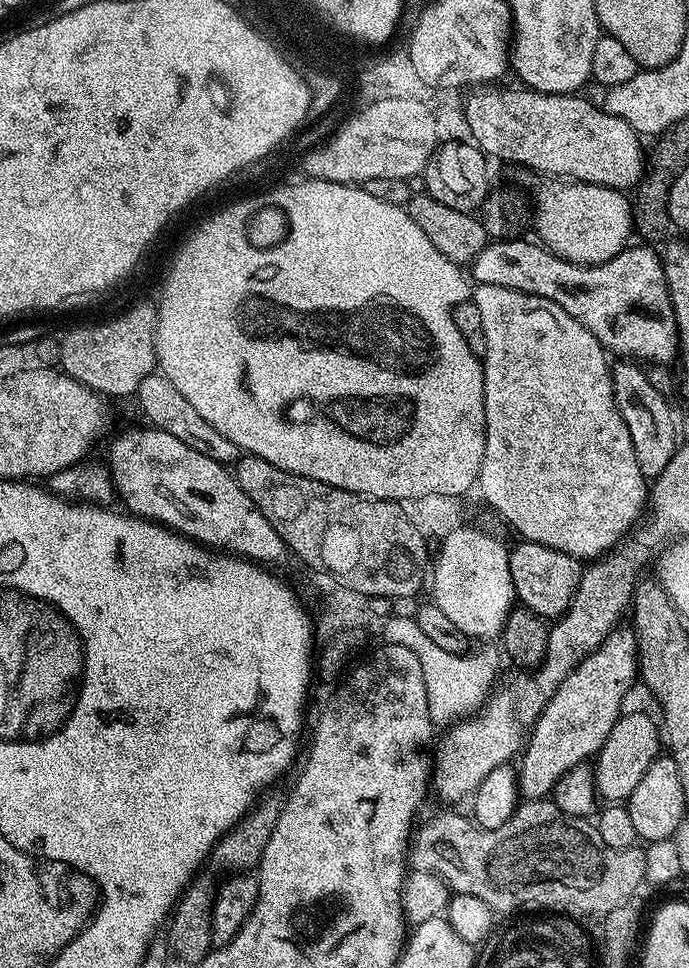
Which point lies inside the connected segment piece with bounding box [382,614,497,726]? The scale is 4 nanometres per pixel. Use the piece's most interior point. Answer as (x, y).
(457, 685)

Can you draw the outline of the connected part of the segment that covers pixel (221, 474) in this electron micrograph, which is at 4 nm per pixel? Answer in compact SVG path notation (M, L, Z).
M151 426L143 427L128 428L107 441L108 474L112 477L117 497L121 501L124 499L123 507L131 515L150 520L153 524L163 524L165 528L206 548L223 550L227 555L251 560L261 566L276 566L272 564L286 556L278 530L274 530L274 526L266 522L262 510L246 498L242 486L238 486L235 475L225 465L214 462L214 458L206 458L206 454L198 454L198 450L190 450L190 446L186 446L186 442L178 442L174 434L166 434Z

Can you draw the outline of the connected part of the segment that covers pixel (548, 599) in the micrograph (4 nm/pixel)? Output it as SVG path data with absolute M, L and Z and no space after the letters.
M520 542L520 545L509 551L510 575L513 578L515 599L534 614L543 616L545 621L552 622L564 615L576 593L582 571L581 561L576 557L531 542Z

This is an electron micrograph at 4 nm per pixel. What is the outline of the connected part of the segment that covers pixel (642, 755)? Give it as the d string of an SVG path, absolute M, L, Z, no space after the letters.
M632 712L629 716L628 713L621 715L594 760L597 793L603 799L605 796L605 801L608 802L627 801L634 786L642 782L642 774L646 774L648 767L655 762L661 752L662 732L657 721L655 724L644 712Z

